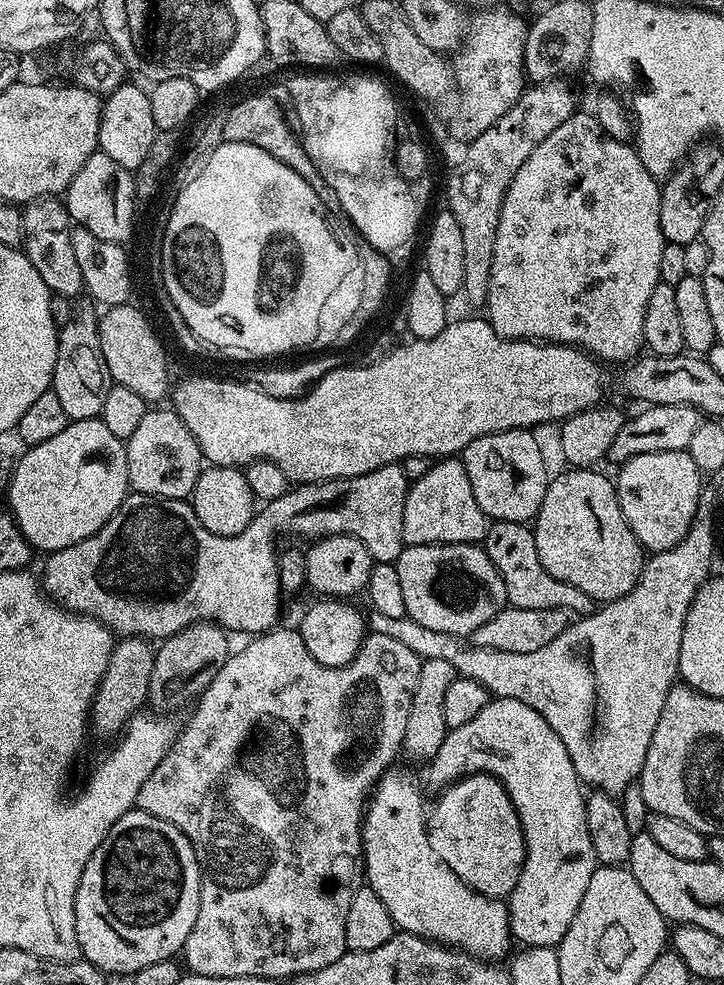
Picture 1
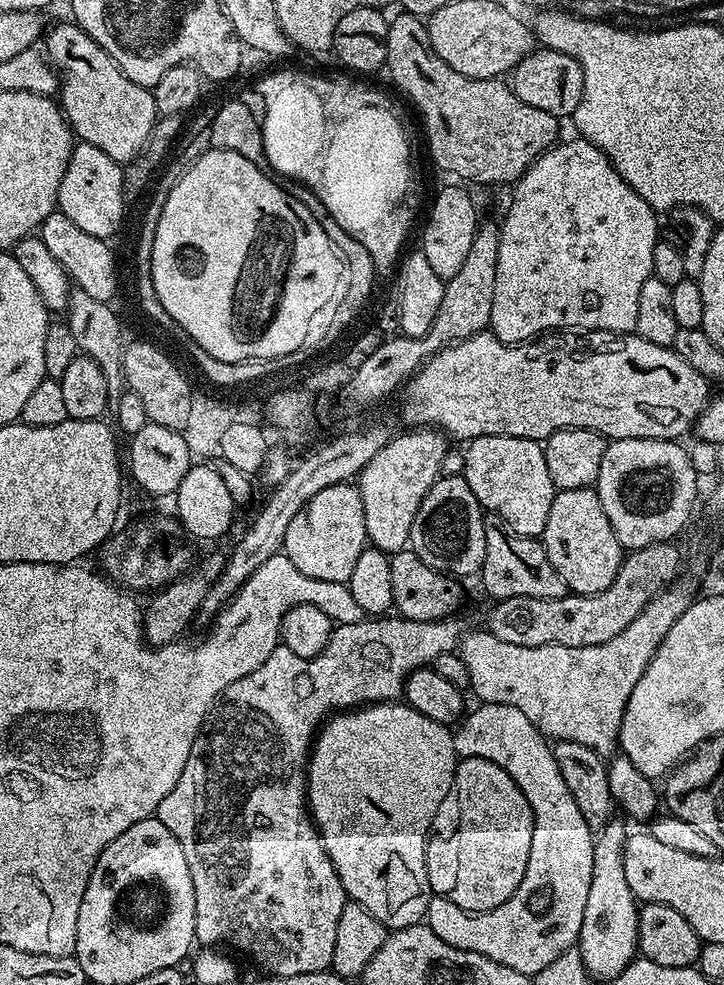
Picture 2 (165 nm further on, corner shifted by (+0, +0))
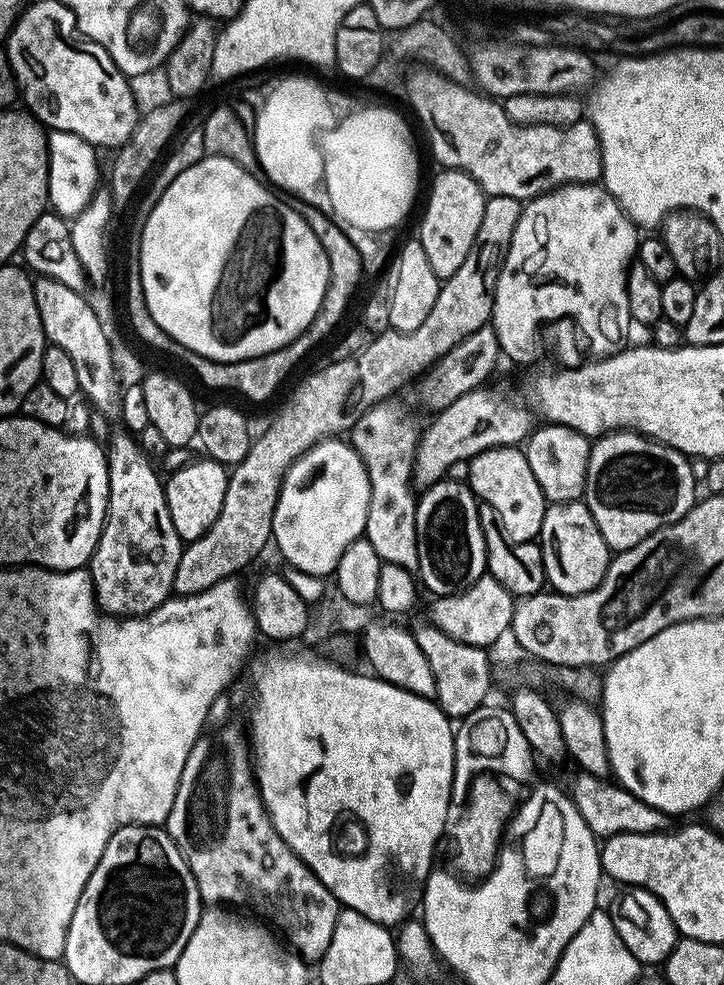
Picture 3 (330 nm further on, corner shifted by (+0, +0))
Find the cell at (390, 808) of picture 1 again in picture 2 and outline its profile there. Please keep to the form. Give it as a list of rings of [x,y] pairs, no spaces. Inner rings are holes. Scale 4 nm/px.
[[[373,702],[355,710],[345,710],[324,721],[314,737],[311,753],[308,757],[308,811],[312,814],[312,822],[320,831],[322,842],[326,846],[326,854],[330,854],[330,862],[334,862],[334,870],[338,870],[338,878],[344,887],[344,893],[353,904],[361,904],[378,922],[382,922],[389,930],[409,928],[425,919],[428,904],[433,892],[427,877],[426,858],[422,847],[422,838],[429,835],[428,827],[432,819],[437,819],[444,803],[446,794],[452,788],[455,778],[455,768],[458,761],[456,741],[453,733],[447,727],[430,718],[426,714],[418,714],[407,702]]]

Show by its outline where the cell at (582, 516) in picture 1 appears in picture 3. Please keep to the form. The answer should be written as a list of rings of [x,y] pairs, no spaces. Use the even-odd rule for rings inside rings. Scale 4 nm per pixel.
[[[583,499],[571,500],[565,504],[549,504],[542,518],[542,530],[538,537],[544,563],[544,579],[547,587],[564,596],[573,596],[594,590],[602,582],[608,569],[610,549],[606,546],[606,538],[602,538],[602,530],[598,530],[598,522],[594,522],[594,514],[584,505]]]

